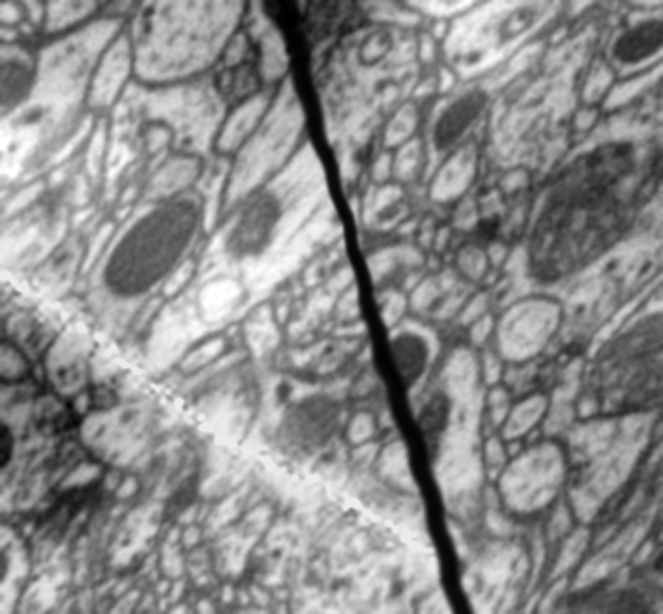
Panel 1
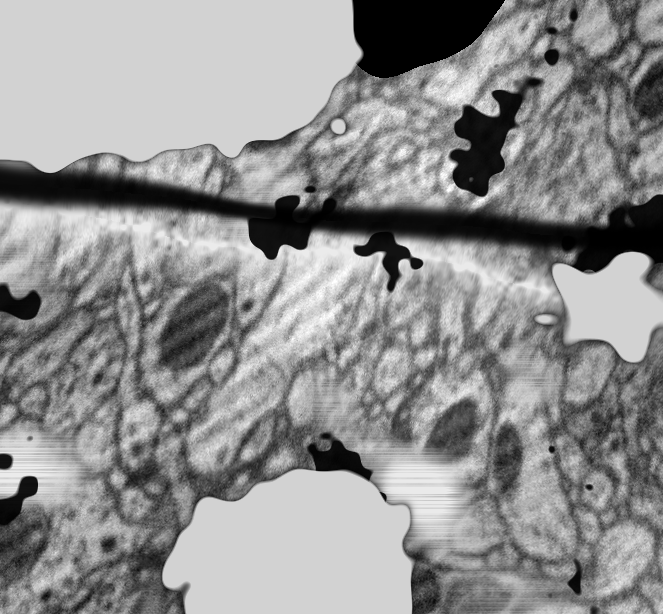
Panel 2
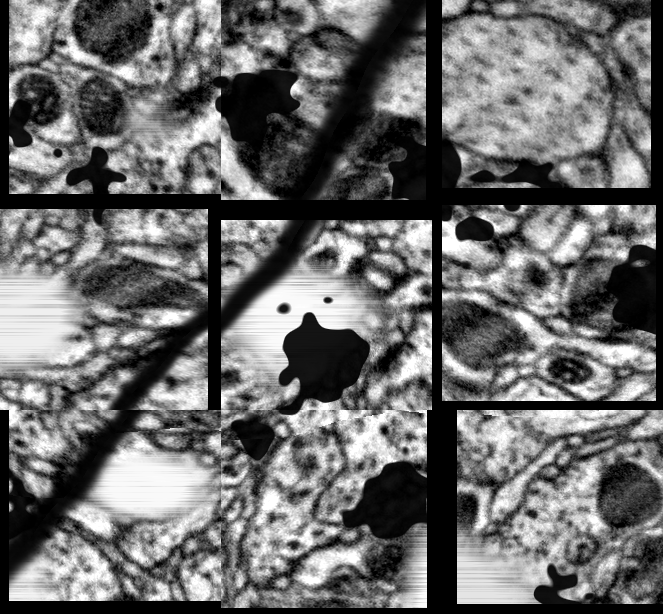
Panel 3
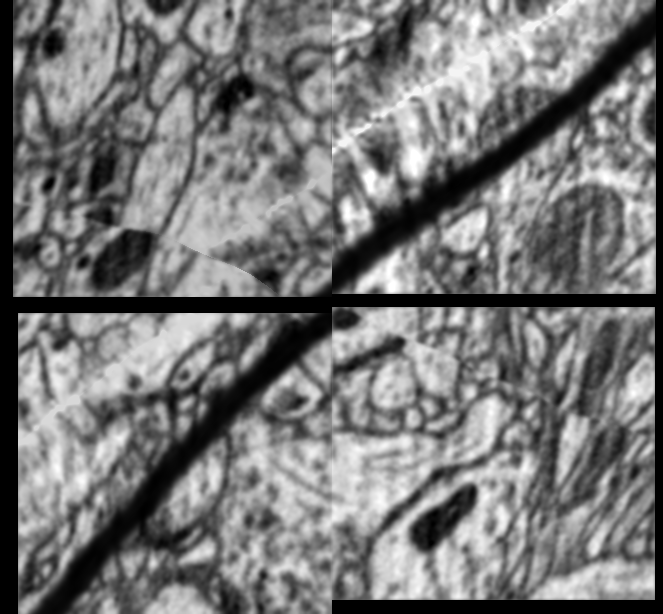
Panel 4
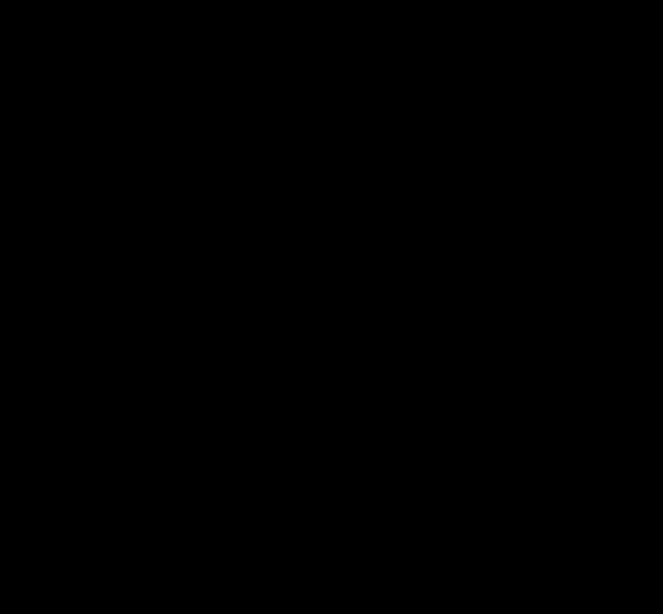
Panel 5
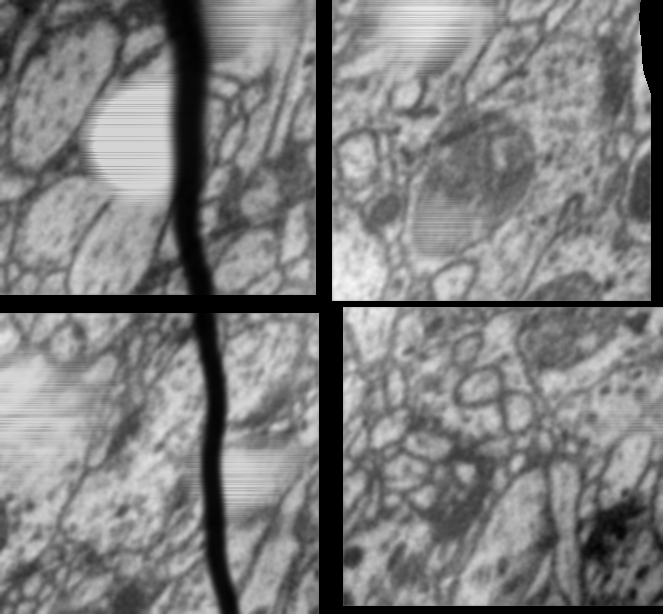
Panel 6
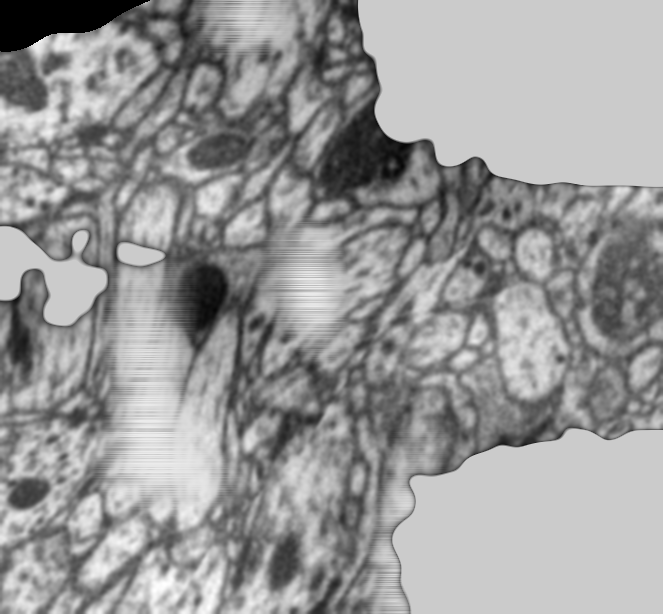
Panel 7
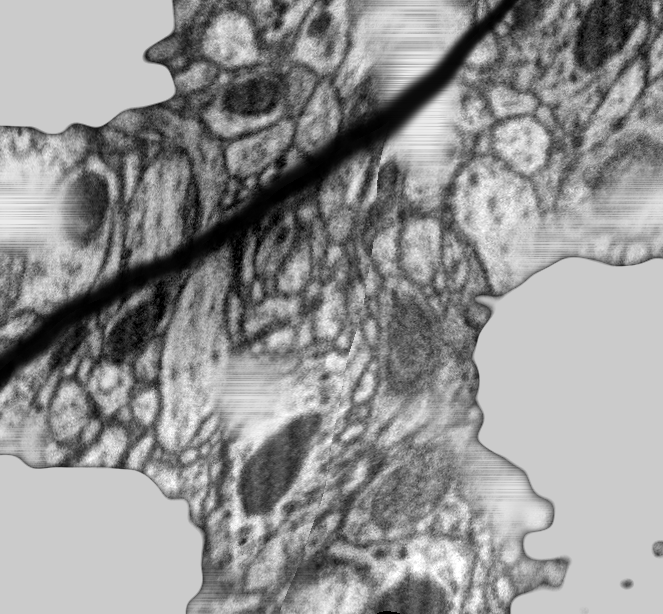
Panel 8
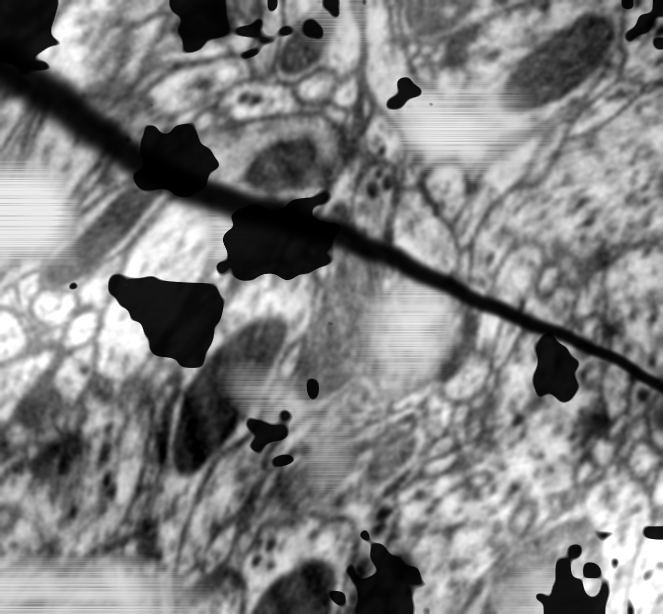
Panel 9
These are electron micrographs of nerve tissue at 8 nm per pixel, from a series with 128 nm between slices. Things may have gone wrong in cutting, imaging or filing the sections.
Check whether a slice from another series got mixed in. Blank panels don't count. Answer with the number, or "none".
3

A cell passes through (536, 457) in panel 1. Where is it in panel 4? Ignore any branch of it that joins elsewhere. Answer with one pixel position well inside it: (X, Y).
(305, 543)

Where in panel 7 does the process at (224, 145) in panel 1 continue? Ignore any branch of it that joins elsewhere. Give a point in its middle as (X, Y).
(309, 145)

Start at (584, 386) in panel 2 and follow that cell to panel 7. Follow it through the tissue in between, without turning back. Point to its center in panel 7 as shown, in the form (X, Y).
(644, 368)

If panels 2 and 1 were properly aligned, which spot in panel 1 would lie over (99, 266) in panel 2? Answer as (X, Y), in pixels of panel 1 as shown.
(63, 174)

